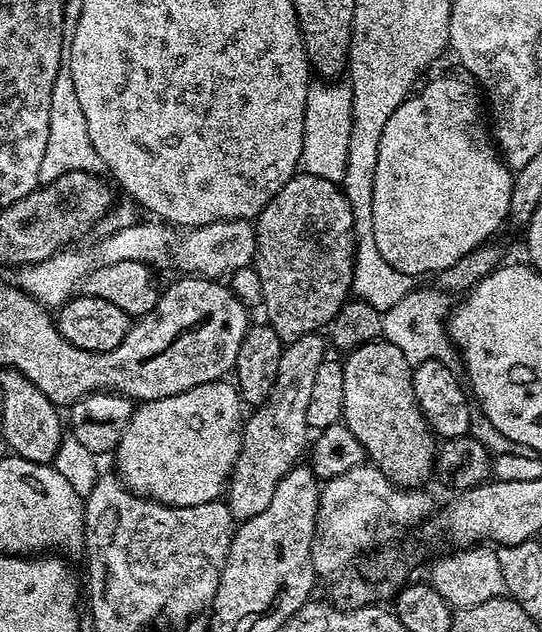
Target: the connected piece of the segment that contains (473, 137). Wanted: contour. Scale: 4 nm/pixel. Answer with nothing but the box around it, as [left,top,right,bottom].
[372,75,514,278]

